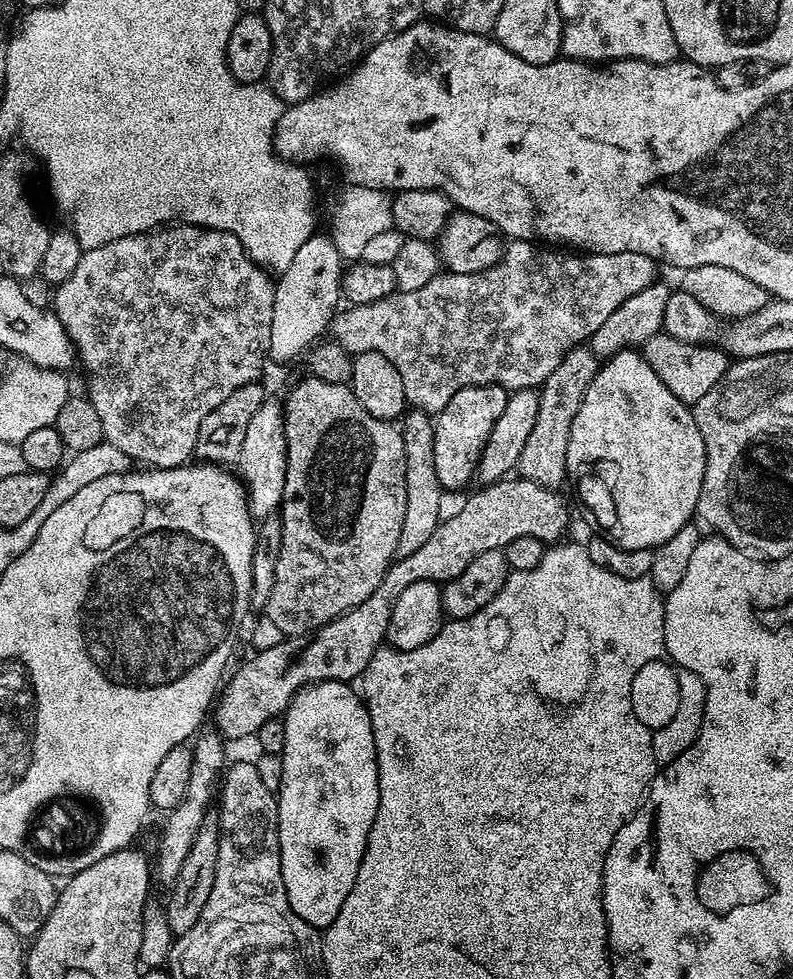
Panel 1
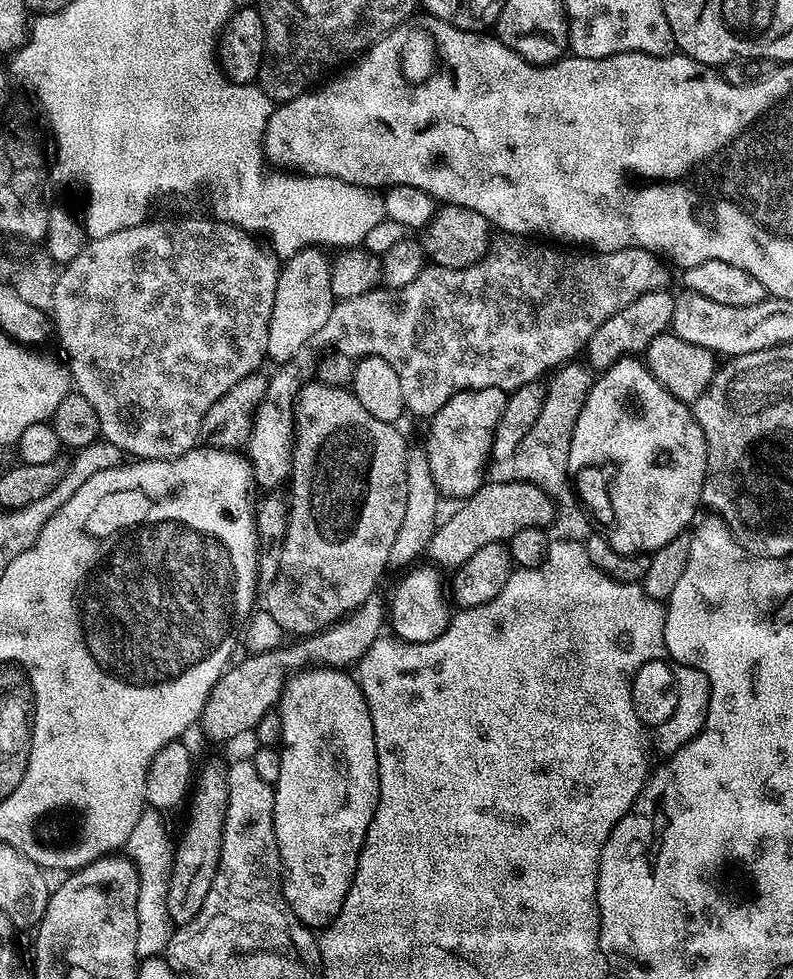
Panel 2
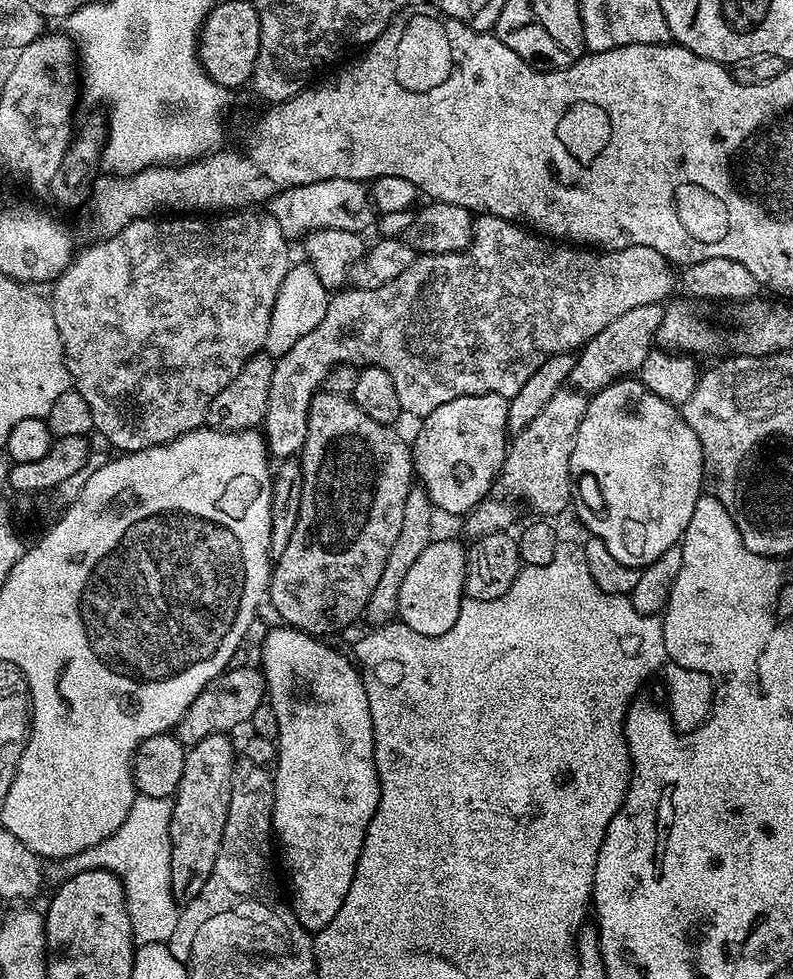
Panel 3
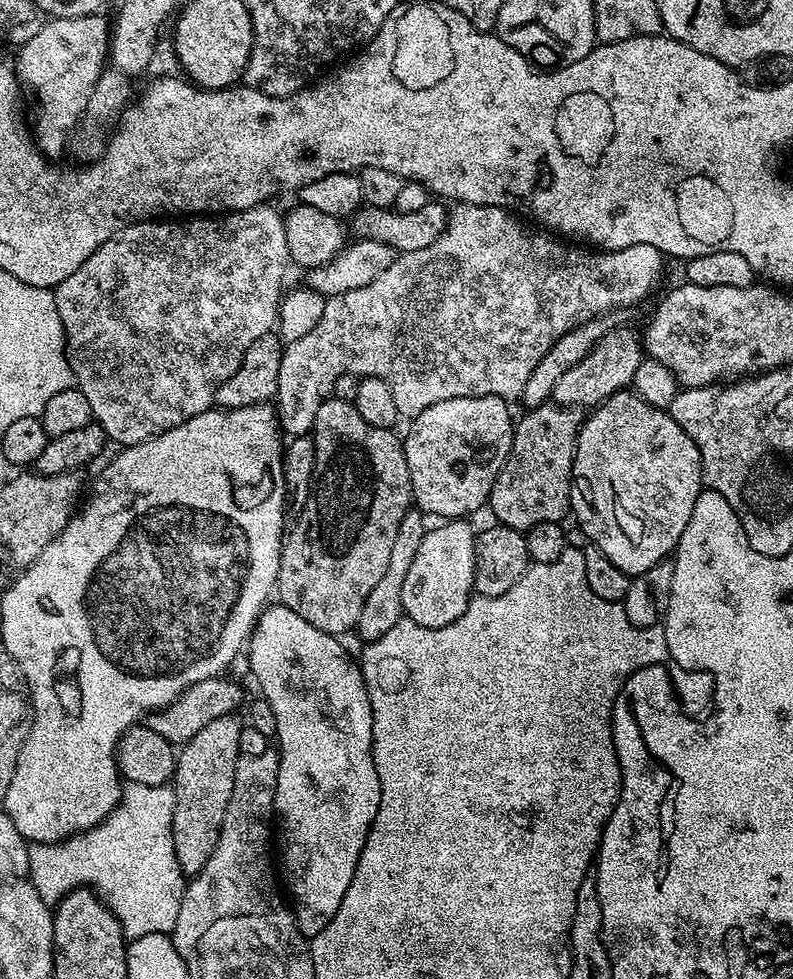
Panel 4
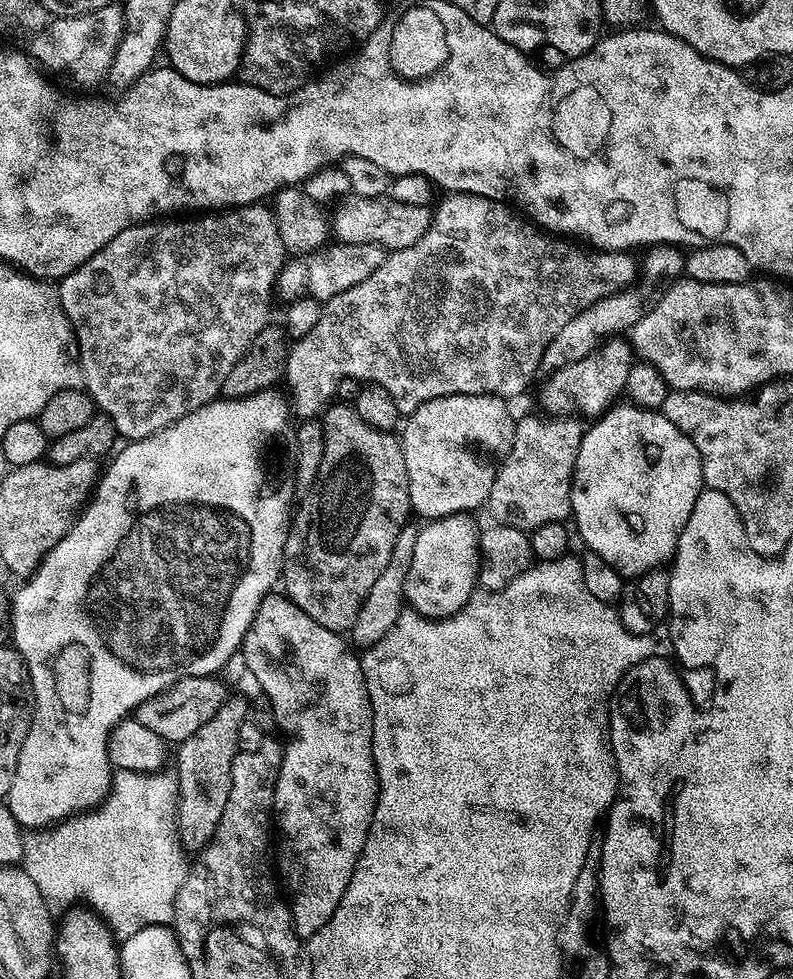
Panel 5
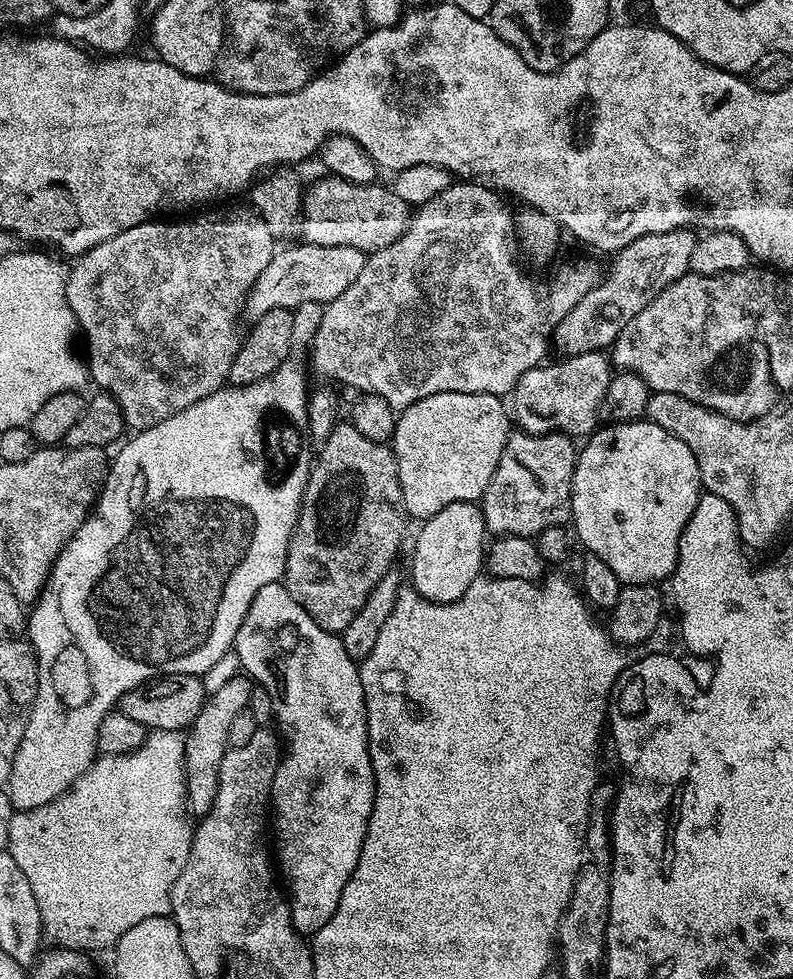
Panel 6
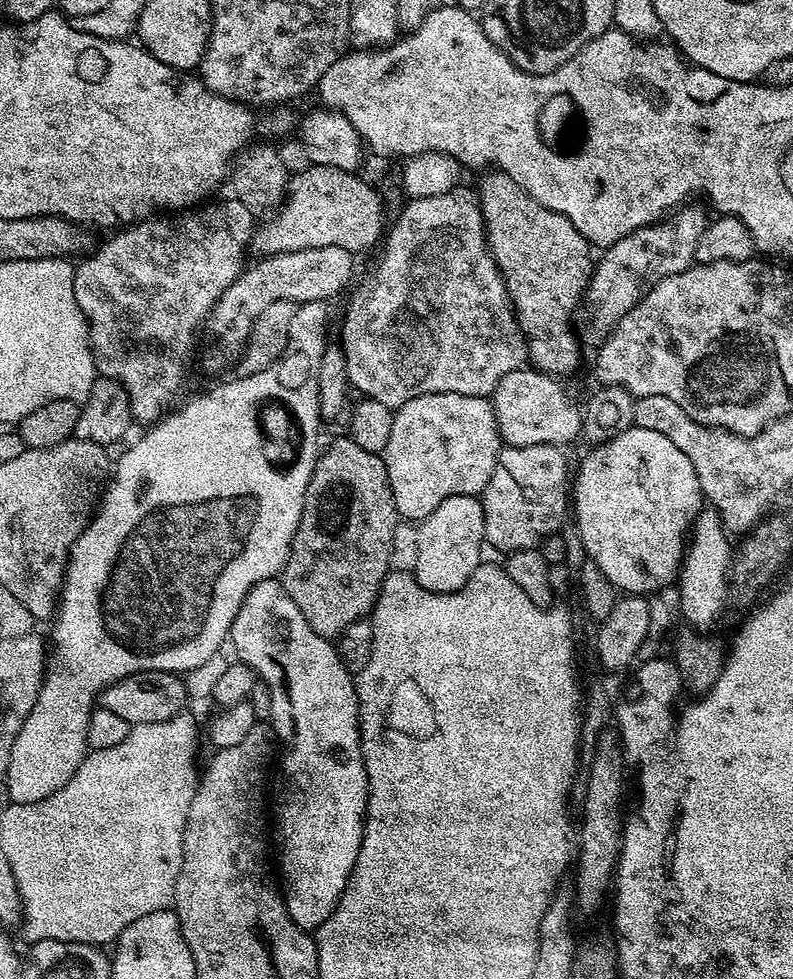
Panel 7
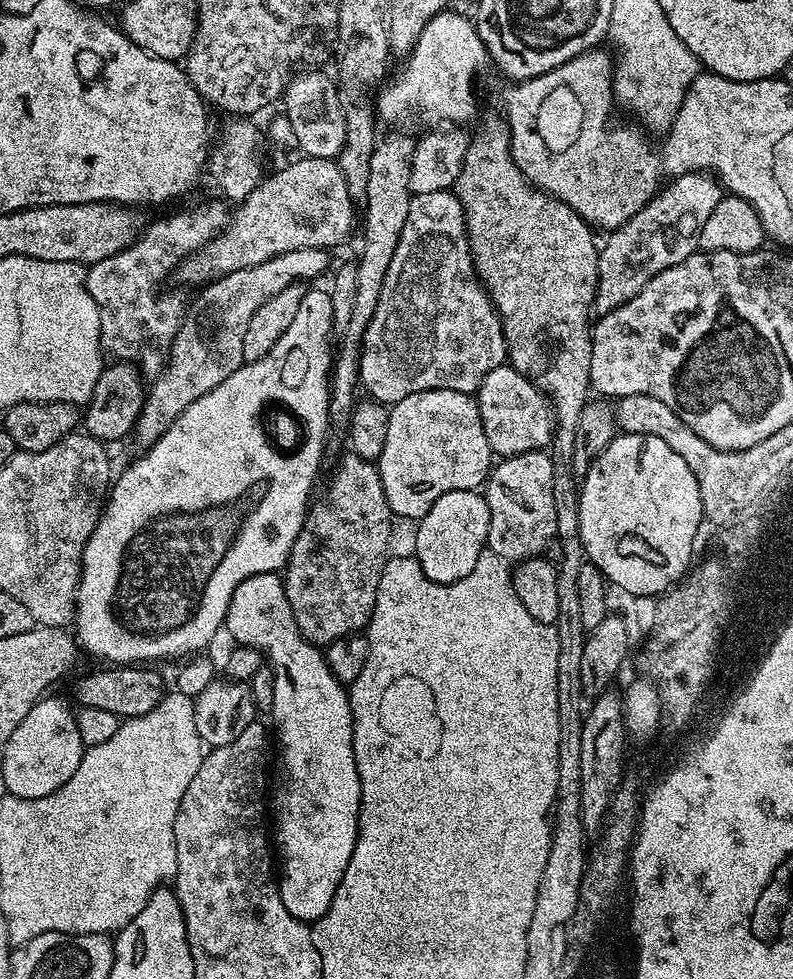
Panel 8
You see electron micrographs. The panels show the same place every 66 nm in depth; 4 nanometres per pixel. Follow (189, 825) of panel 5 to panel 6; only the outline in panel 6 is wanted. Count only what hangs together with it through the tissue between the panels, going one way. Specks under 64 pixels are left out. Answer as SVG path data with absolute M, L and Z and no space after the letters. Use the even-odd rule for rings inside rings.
M247 675L232 676L224 680L216 689L211 689L205 699L198 718L194 718L192 727L187 729L184 741L184 781L188 795L188 811L193 817L205 816L212 808L214 798L218 794L218 774L222 766L222 758L229 750L228 738L230 725L238 714L246 711L254 687L253 681Z

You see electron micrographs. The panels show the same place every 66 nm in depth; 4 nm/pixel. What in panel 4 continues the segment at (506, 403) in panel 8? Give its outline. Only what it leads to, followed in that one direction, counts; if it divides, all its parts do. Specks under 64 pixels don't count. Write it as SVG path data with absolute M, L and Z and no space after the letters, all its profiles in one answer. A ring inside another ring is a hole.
M613 327L612 331L607 332L600 339L599 344L590 350L590 354L586 358L582 358L582 362L578 362L578 366L566 370L566 374L562 374L562 378L558 378L558 384L552 390L551 399L559 404L562 408L574 408L577 410L595 409L604 403L609 396L613 396L616 392L625 391L631 385L634 378L634 370L638 370L642 359L642 340L632 328Z

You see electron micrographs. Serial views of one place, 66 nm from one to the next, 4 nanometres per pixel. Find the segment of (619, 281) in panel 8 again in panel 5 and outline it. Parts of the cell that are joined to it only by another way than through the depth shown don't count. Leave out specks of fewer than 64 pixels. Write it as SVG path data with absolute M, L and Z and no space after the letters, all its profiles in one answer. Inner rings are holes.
M657 244L649 247L644 256L644 264L638 268L638 283L640 285L629 286L622 292L615 292L598 302L594 302L586 310L579 312L554 338L550 338L550 346L542 354L540 372L551 374L562 370L570 362L578 362L586 358L591 352L596 351L606 340L623 337L631 333L633 326L648 312L650 305L657 299L658 289L675 281L683 273L685 253L679 247L671 244Z

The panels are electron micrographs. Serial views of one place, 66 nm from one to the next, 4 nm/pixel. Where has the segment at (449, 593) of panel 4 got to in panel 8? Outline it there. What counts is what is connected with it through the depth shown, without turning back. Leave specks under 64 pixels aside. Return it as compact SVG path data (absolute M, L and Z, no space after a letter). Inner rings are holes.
M450 490L420 517L416 528L416 561L426 570L460 568L471 570L478 554L486 550L490 530L490 506L476 490Z

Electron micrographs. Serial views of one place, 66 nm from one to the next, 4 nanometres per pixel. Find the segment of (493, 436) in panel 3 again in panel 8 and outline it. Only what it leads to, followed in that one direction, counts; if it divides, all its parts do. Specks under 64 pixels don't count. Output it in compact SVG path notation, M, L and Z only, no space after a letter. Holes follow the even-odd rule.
M445 388L422 390L391 405L388 417L390 426L386 429L386 446L382 446L378 467L382 490L393 517L405 516L411 522L419 521L442 494L450 490L476 490L487 481L494 467L494 453L482 426L479 403L469 393Z

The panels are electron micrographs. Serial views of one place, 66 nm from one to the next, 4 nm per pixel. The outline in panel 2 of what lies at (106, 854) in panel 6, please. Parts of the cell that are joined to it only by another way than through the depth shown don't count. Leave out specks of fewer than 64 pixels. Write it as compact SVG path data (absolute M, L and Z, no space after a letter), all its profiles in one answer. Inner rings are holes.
M145 810L138 818L138 824L134 830L130 830L130 838L126 845L126 856L136 867L137 878L140 880L138 886L138 946L137 957L147 958L160 956L165 951L174 931L174 925L170 918L170 910L166 910L166 890L168 889L168 873L172 871L172 853L174 851L173 837L168 837L168 828L159 811Z

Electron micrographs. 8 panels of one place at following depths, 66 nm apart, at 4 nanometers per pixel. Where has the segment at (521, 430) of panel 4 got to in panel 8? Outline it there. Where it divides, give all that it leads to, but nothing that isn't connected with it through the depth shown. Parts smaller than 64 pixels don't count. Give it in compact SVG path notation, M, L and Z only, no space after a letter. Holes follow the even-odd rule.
M544 450L506 456L493 467L482 492L484 501L490 506L487 551L498 554L505 562L531 560L543 553L546 542L556 539L555 477L556 464Z

